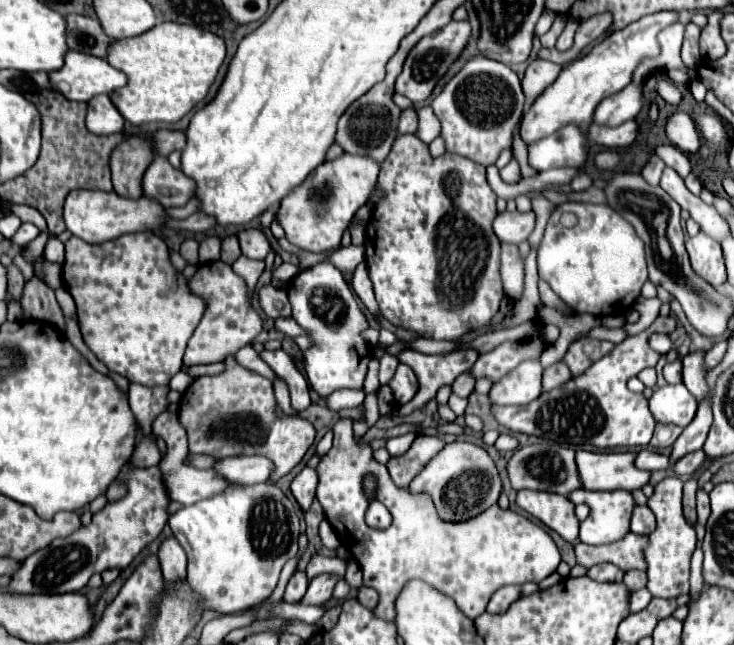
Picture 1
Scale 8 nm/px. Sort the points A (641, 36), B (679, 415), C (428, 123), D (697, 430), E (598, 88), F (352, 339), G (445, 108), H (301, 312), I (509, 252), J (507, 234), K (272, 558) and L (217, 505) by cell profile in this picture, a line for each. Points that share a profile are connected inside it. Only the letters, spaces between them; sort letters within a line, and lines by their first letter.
A E
B
C
D
F H
G
I
J
K L

